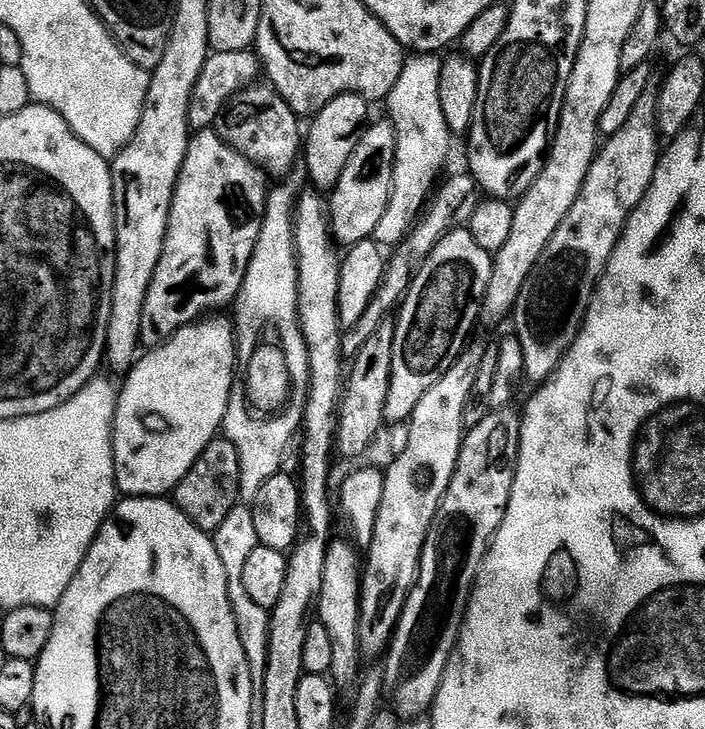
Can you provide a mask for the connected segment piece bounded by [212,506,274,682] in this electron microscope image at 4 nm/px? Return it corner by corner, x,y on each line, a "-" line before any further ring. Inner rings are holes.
237,506
226,514
222,526
212,536
214,546
218,550
218,558
222,558
222,566
226,569
226,586
230,594
230,606
238,626
238,634
242,642
242,650
246,650
246,662
253,681
260,682
264,678
267,668
268,644
272,634
274,620
269,609
257,606
250,602
250,594
246,591
246,585
242,583
242,573
246,561
250,559
250,553
261,544
258,538
258,529
254,526
254,514
251,507

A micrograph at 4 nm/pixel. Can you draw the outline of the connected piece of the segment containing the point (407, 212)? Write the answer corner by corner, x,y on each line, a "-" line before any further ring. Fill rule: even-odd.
409,55
394,90
388,95
387,115
396,126
396,161
390,202
386,206
386,214
382,214
378,222
374,237
381,246
396,246
408,236
415,216
433,189
432,182
448,156
450,133
446,126
446,114
442,114
441,74
442,60
439,55

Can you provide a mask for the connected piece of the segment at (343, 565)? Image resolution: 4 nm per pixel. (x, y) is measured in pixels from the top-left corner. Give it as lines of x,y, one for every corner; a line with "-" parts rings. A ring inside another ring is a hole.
332,540
324,553
325,569
322,570
322,586
319,599
314,608
320,611
318,622
326,626
330,643
333,646
333,659
331,662
331,679
335,685
353,684
360,674
358,658
360,651
360,564
356,562
357,549
351,543
343,544
340,540
-
344,600
345,608
340,608

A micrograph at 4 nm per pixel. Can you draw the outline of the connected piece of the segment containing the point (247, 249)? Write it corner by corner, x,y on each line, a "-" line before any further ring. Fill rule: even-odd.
215,130
195,133
189,139
186,158
178,174
174,198
170,206
170,218
166,238
162,246
162,258
150,286
146,290
142,318
140,319
140,344
151,350
171,340
180,328
199,321
211,308
220,308
239,297
258,242
260,223
264,217
264,203
268,201
270,180
263,167
250,163
226,142
222,142

